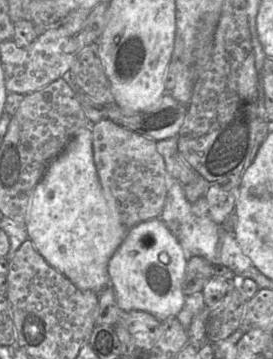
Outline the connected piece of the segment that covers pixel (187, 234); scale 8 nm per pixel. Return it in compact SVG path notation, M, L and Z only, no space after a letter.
M177 137L156 141L156 148L163 157L166 166L166 200L159 219L178 239L186 257L201 256L212 264L222 264L219 253L219 225L210 217L197 217L191 211L191 203L186 199L183 186L172 174L173 155L177 151Z

